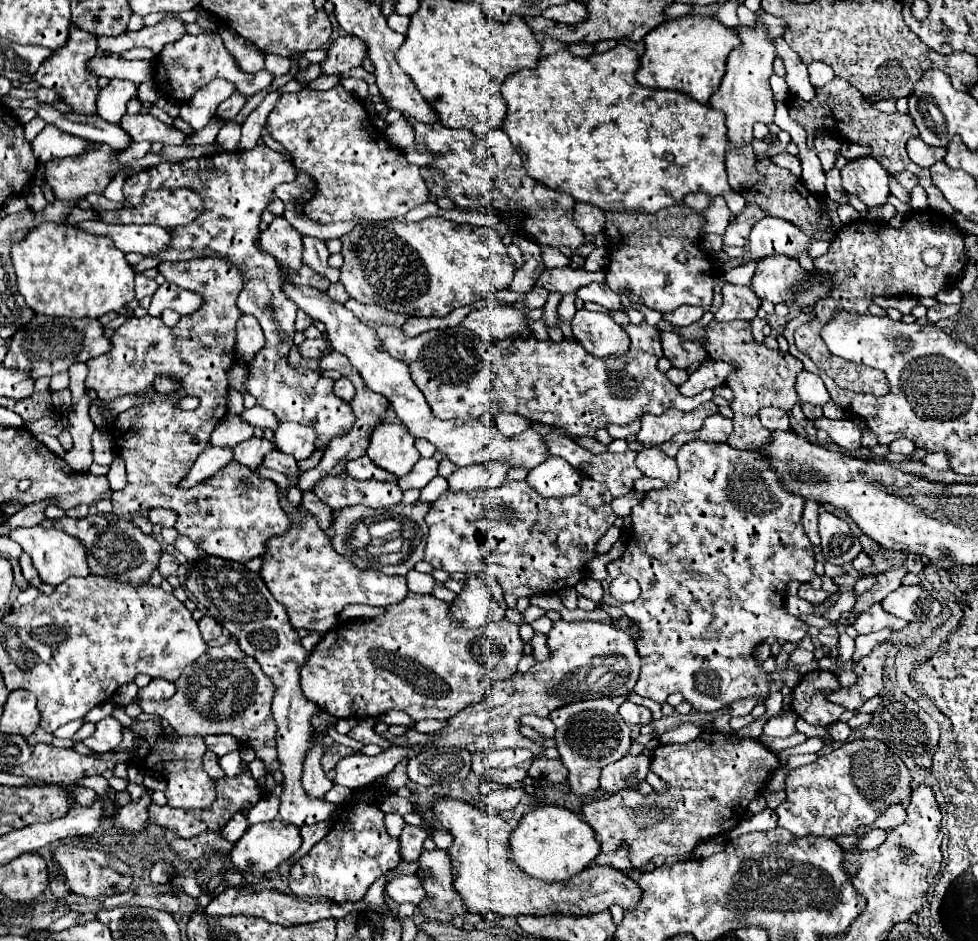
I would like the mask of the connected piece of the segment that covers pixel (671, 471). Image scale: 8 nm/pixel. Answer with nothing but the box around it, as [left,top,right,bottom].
[636,447,678,483]

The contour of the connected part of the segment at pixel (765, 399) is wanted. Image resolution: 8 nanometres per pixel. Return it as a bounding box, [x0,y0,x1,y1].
[704,321,804,449]

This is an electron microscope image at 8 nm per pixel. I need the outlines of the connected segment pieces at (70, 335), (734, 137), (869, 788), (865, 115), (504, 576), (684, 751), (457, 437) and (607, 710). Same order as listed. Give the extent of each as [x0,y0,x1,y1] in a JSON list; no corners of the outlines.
[[4,315,110,379],[710,9,786,149],[776,739,910,837],[786,77,954,217],[426,479,616,607],[582,731,778,869],[282,285,550,469],[548,697,630,797]]

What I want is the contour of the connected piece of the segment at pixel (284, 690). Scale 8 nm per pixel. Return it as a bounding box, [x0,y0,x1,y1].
[186,557,338,825]

